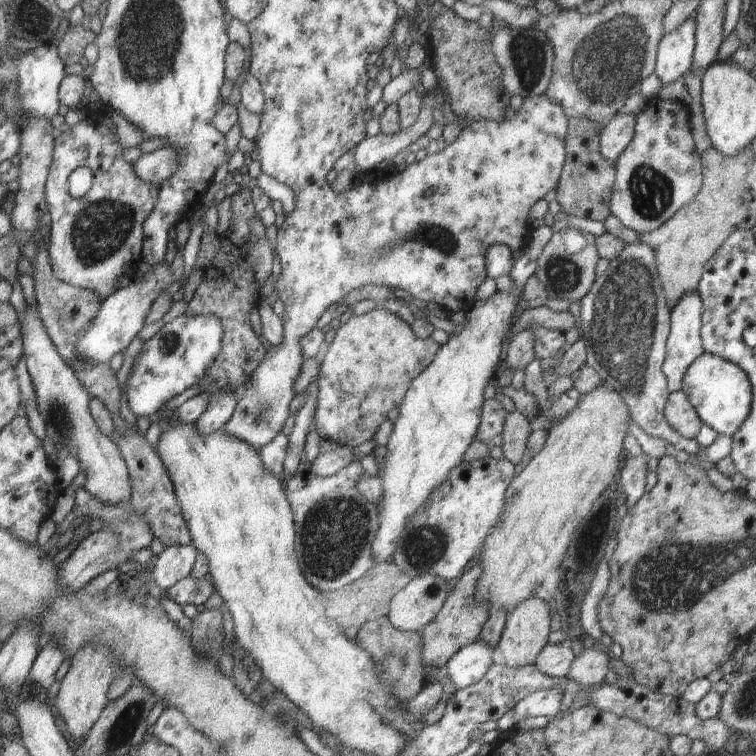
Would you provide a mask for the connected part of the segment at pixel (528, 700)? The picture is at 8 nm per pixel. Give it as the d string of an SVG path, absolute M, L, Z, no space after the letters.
M550 688L550 690L537 690L519 700L512 707L512 718L523 720L528 716L547 716L549 719L555 717L562 705L564 692L560 688Z

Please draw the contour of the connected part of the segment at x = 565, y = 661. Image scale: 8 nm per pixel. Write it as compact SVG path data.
M567 643L548 644L540 651L536 658L536 668L552 678L567 678L572 662L574 662L574 652Z

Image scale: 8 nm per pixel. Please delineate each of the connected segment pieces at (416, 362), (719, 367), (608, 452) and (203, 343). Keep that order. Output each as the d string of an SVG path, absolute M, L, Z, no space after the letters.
M379 305L376 309L362 315L353 314L346 323L341 324L321 362L318 375L318 404L316 404L315 424L320 438L332 440L340 446L353 449L374 438L376 430L388 420L388 412L398 408L410 383L432 364L441 345L428 337L420 339L412 328Z
M704 352L698 360L694 360L684 372L681 391L686 394L703 424L716 430L719 435L734 436L740 424L748 418L752 404L752 387L748 376L740 366L720 356Z
M602 384L589 393L580 394L580 400L572 412L548 429L542 450L508 485L502 520L482 544L479 560L482 576L476 586L476 600L484 600L491 611L505 608L509 614L517 604L533 596L534 590L542 584L550 570L559 568L567 553L571 535L581 528L624 464L624 439L630 436L630 419L629 410L620 394Z
M183 314L162 326L151 339L144 342L137 354L132 376L128 380L127 414L135 413L142 418L151 418L166 402L184 390L200 383L208 366L216 360L222 348L224 328L218 316Z

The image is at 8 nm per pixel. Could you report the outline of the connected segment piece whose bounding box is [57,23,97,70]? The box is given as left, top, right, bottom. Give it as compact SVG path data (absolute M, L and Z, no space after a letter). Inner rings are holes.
M82 23L76 26L70 25L57 46L58 56L66 67L73 70L73 64L77 64L84 56L86 46L96 43L96 40L96 34L91 30L86 30Z

